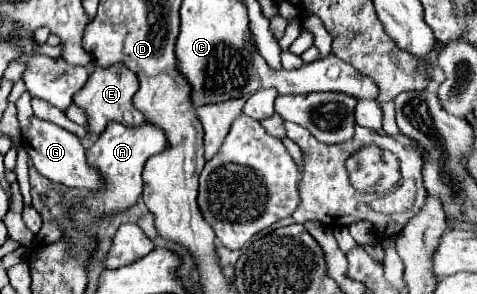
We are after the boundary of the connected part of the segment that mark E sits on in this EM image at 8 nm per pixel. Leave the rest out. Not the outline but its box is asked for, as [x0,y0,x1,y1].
[74,66,146,134]

